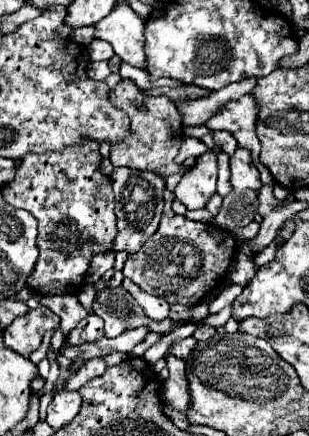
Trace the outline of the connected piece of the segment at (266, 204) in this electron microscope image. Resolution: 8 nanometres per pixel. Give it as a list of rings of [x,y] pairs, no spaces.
[[[271,184],[261,186],[261,190],[259,190],[259,208],[257,208],[257,212],[263,216],[263,214],[271,212],[271,208],[275,208],[275,204],[283,204],[283,202],[277,200],[277,198],[273,196],[273,186],[271,186]]]

